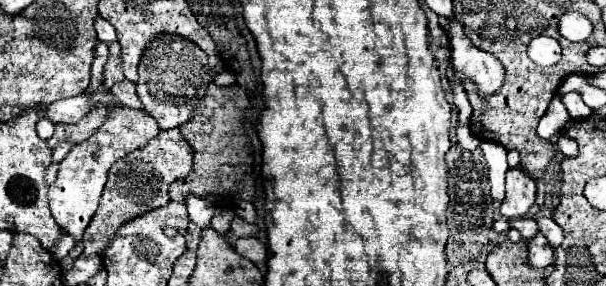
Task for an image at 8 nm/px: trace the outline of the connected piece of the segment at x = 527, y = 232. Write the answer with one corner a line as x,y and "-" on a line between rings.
518,218
518,220
512,220
510,224
512,224
512,228
516,228
516,230
522,234
522,238
526,238
526,240
538,232
538,226
536,226
536,220
534,220
534,218

